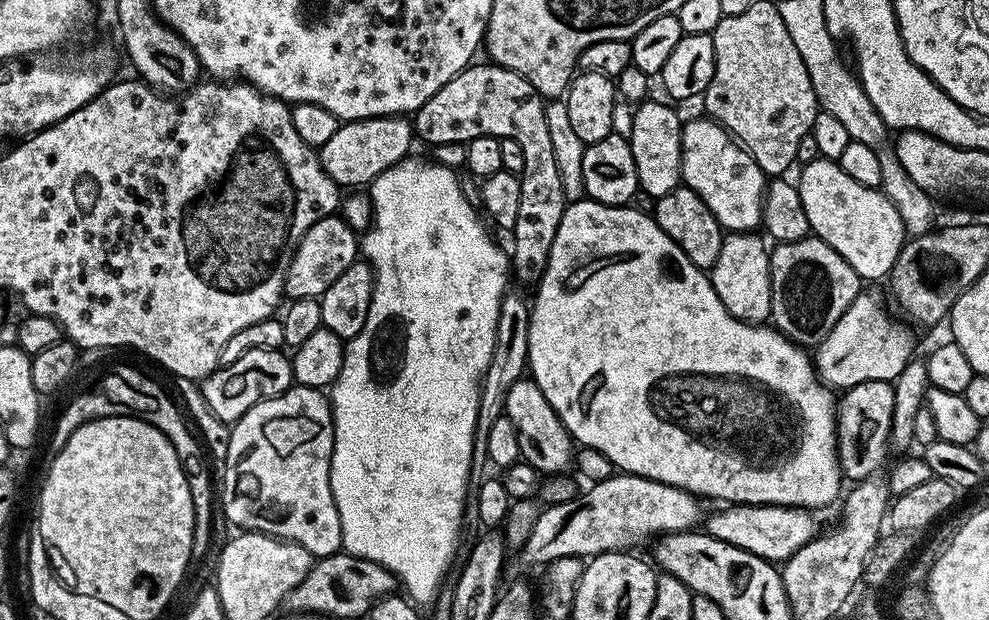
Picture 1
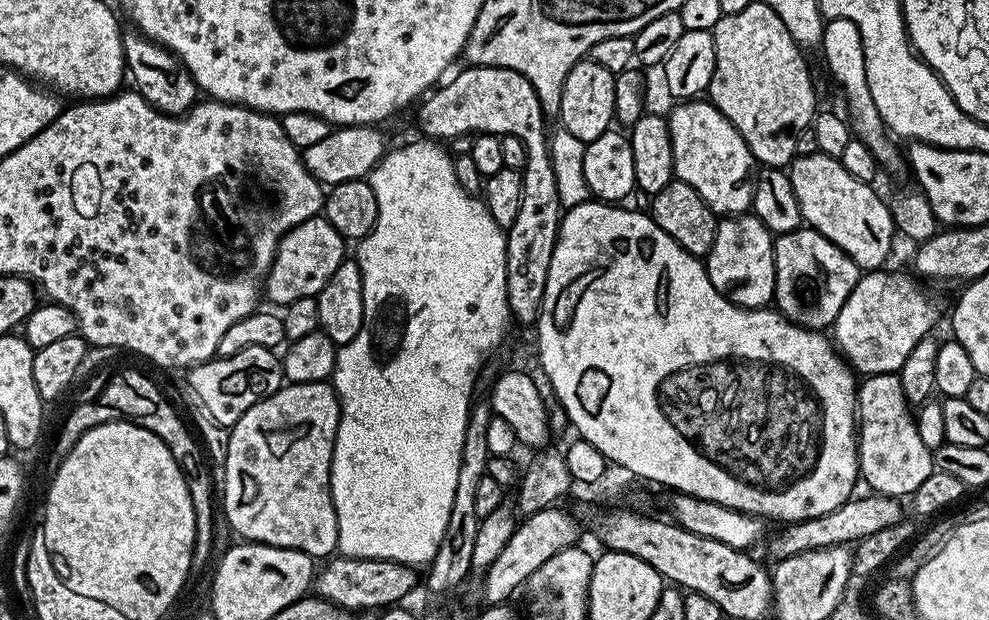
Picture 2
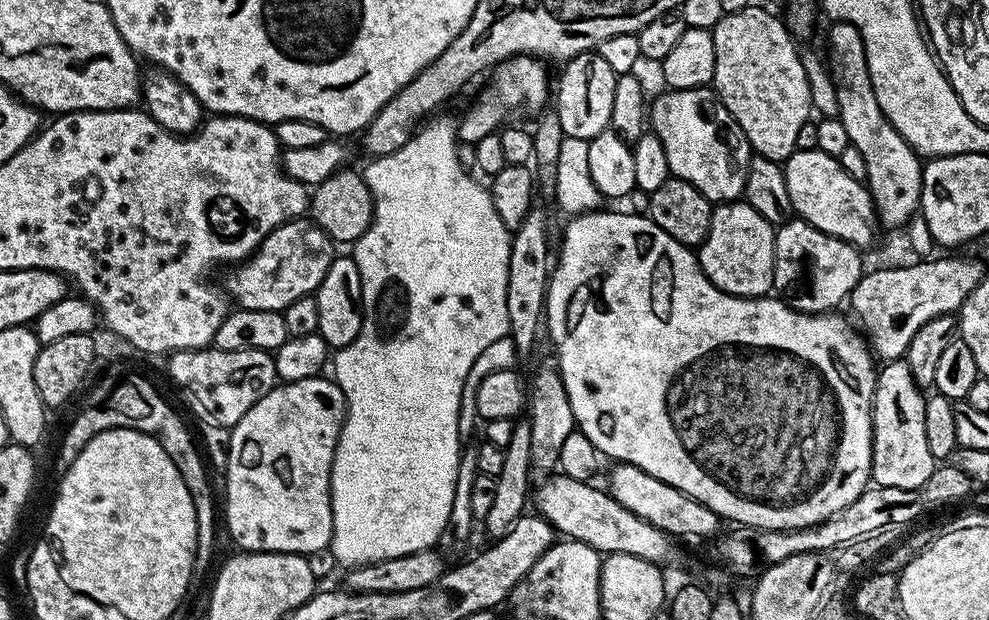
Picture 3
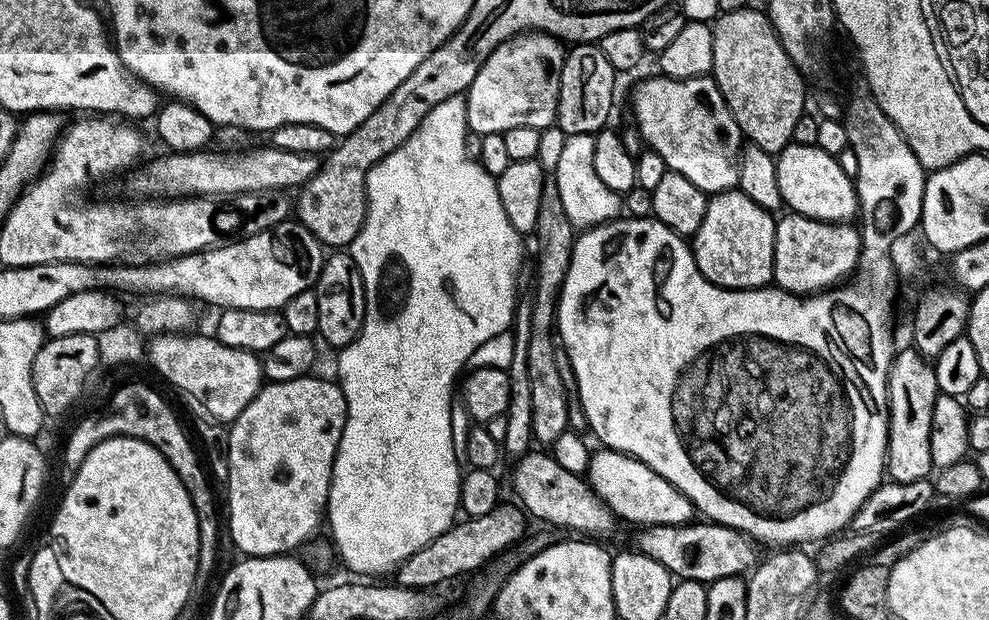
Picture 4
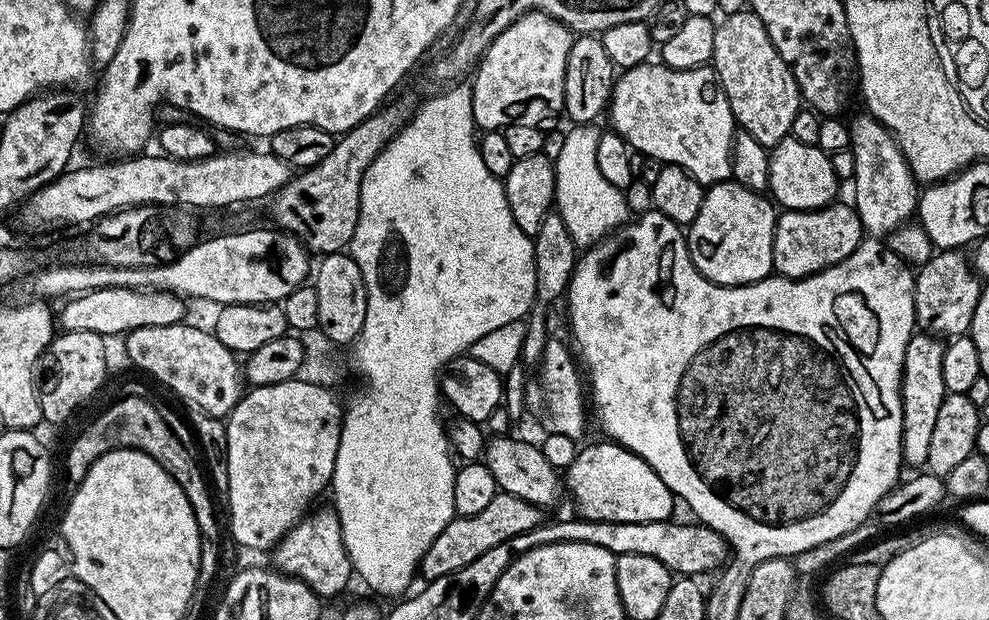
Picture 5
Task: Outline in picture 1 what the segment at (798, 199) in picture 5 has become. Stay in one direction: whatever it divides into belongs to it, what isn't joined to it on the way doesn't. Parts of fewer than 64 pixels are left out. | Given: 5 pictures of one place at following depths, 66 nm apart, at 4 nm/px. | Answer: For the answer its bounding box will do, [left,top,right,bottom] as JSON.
[799,158,906,281]

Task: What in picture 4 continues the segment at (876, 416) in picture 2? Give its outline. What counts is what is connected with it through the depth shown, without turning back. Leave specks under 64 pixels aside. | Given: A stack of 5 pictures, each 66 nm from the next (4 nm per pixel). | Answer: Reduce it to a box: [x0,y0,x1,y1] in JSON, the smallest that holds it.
[886,346,938,484]

